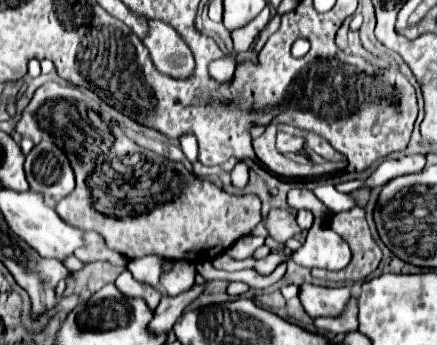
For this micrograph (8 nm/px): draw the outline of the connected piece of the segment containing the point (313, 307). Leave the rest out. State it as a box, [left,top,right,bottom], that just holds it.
[299,284,351,318]

